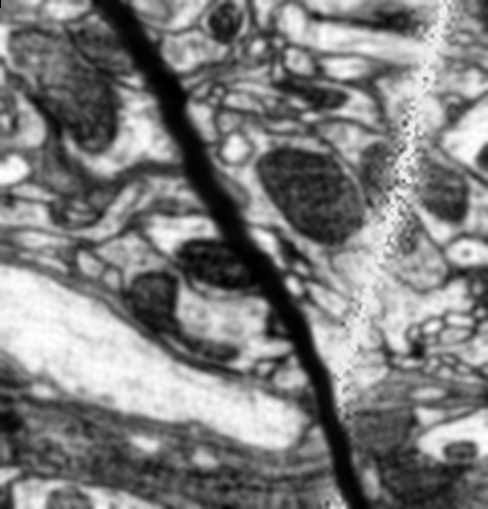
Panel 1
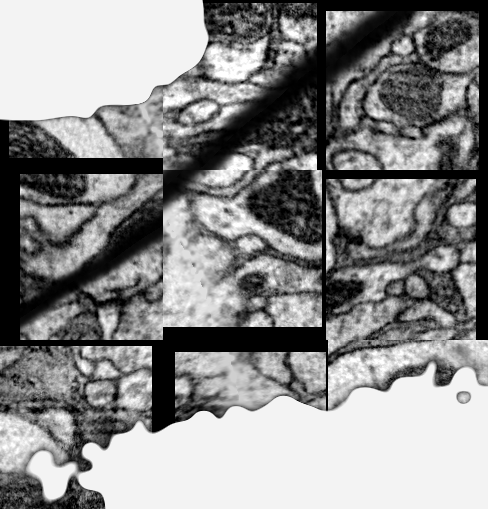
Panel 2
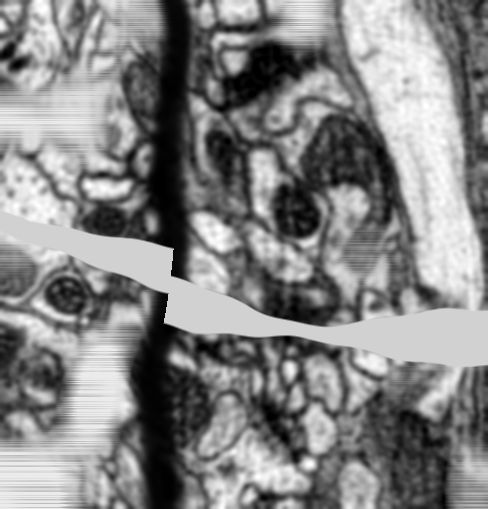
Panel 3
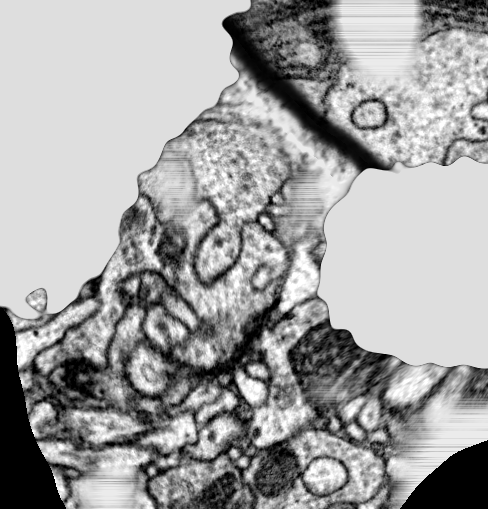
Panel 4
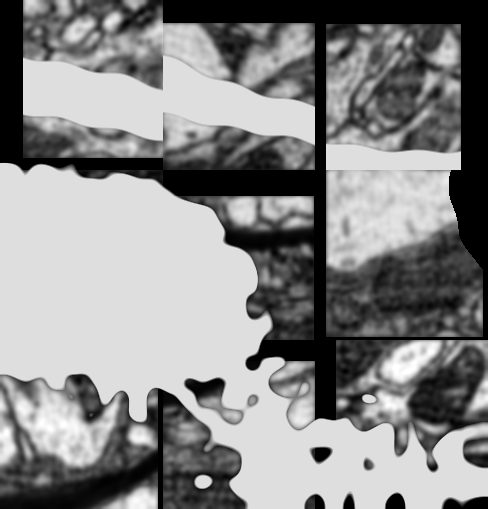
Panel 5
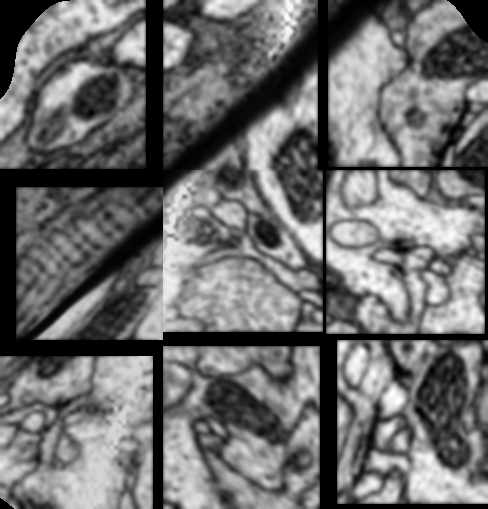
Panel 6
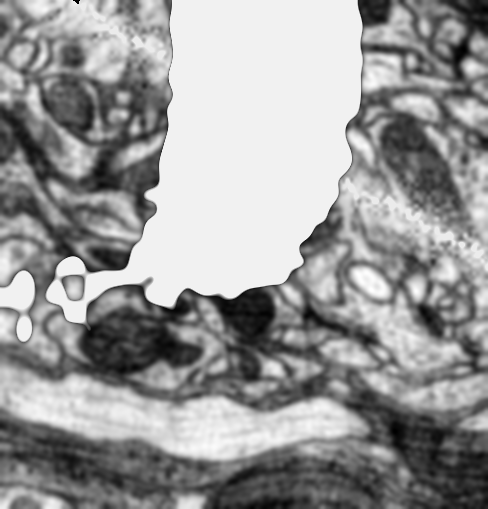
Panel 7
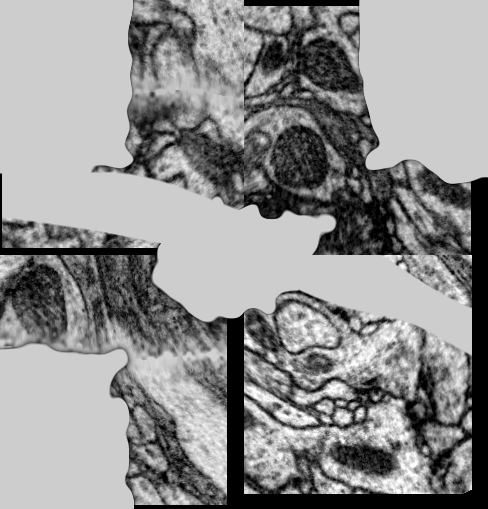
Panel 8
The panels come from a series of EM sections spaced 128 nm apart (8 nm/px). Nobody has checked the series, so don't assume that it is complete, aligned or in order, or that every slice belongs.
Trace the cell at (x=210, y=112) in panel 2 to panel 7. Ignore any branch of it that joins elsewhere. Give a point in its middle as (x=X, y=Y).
(x=417, y=104)

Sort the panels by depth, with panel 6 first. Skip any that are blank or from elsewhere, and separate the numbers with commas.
6, 4, 8, 7, 3, 1, 5, 2

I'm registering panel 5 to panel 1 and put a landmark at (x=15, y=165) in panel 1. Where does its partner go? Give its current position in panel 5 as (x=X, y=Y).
(x=146, y=429)

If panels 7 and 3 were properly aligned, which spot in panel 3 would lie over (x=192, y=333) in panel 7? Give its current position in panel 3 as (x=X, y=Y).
(x=329, y=239)

